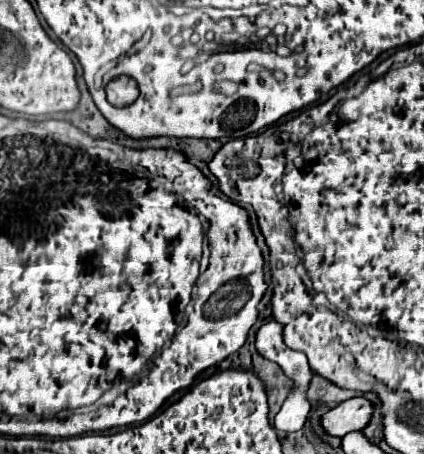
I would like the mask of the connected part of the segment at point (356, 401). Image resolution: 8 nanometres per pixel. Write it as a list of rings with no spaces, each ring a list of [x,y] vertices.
[[[352,397],[324,413],[320,421],[322,429],[328,435],[344,437],[350,431],[360,431],[362,427],[366,427],[366,423],[370,421],[370,413],[372,405],[364,397]]]

